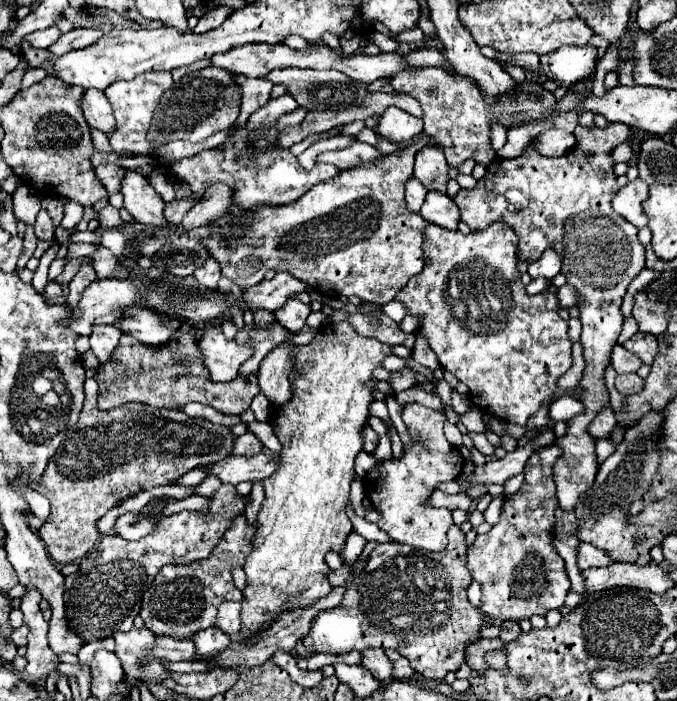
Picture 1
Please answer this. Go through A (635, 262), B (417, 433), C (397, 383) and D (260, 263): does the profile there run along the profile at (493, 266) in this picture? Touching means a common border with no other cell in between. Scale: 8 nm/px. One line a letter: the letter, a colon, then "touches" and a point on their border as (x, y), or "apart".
A: touches (509, 227)
B: apart
C: apart
D: touches (423, 262)

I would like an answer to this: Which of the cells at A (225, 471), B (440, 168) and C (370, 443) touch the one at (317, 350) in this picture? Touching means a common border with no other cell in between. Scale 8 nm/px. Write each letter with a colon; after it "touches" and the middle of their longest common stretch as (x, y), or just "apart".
A: touches (275, 472)
B: apart
C: touches (362, 436)

